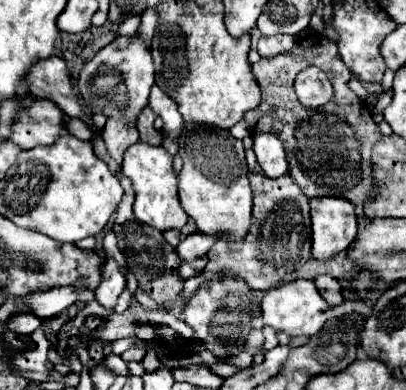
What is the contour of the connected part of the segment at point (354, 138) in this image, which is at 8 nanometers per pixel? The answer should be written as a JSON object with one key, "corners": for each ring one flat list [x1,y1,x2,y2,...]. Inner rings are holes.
{"corners":[[310,34,302,40,298,40,290,52,278,54,274,58,260,58,256,64,252,64,252,72,258,80,258,84,262,86,262,102,254,112,252,110,246,112,244,120,250,128,250,132,260,134,260,132,274,130,278,134,278,138,282,138,282,144,286,146,286,158,290,160,290,178,294,178,294,182,298,182,298,186,308,194,308,198,338,196,338,198,350,200,356,206,358,204,362,206,374,190,374,180,370,174,360,178,360,166,364,166,364,168,372,166,370,150,372,150,374,142,378,142,382,138,382,134,380,134,378,124,372,120,370,108,348,88,348,80,352,78,352,74,350,74,350,70,346,70,346,64,338,58,336,42,330,42,324,34],[308,66,328,68,328,72,334,74,336,96,328,102,328,108,310,110,310,108,304,108,296,98,294,78,302,68,308,68]]}

